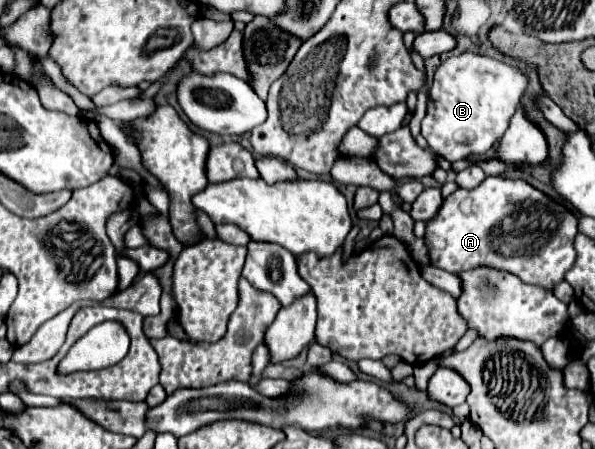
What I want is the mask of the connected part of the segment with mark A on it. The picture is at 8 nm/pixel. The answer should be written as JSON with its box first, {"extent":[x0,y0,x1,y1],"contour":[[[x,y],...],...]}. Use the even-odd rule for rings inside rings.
{"extent":[426,176,578,290],"contour":[[[488,176],[480,186],[466,190],[456,188],[440,206],[438,214],[426,226],[426,246],[430,250],[432,266],[452,274],[474,270],[480,266],[496,268],[518,276],[522,282],[536,284],[544,290],[554,290],[564,280],[564,274],[576,262],[574,238],[578,234],[578,216],[562,202],[552,200],[520,178]]]}

